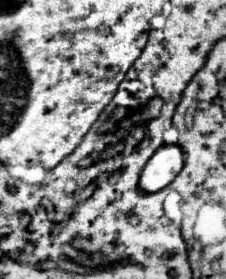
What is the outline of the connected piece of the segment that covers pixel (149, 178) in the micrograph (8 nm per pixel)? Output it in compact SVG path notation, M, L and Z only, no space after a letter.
M175 144L171 146L161 146L145 164L139 176L139 190L153 194L163 190L173 182L173 178L181 172L183 168L183 152Z

